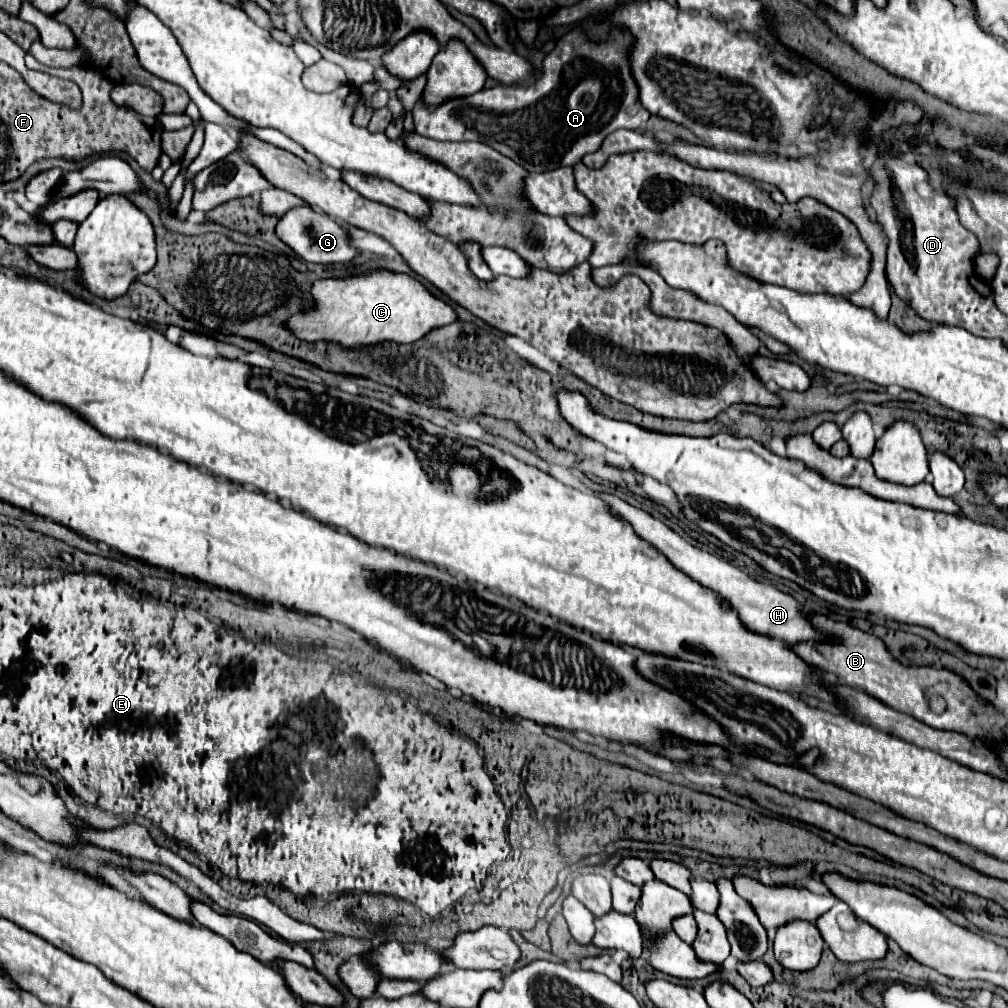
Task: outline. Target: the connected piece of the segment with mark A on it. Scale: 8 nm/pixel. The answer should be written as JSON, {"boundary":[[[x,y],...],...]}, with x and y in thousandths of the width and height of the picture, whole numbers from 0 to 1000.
{"boundary":[[[574,30],[561,34],[551,50],[541,56],[537,75],[523,87],[517,85],[489,85],[485,89],[477,89],[471,95],[451,97],[438,103],[432,109],[424,109],[420,99],[416,99],[410,107],[410,119],[414,133],[430,139],[441,141],[459,141],[473,139],[489,145],[499,155],[511,159],[523,171],[543,171],[555,165],[570,165],[576,161],[580,153],[590,151],[598,137],[610,129],[634,129],[642,119],[644,111],[634,103],[630,81],[626,79],[622,48],[628,38],[620,30],[610,30],[602,44],[586,44],[580,40]]]}

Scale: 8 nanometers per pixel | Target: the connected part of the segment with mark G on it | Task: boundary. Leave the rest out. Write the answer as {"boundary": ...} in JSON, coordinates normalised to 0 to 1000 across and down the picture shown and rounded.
{"boundary":[[[295,204],[295,206],[285,208],[277,216],[273,230],[279,236],[279,240],[283,240],[293,250],[293,254],[303,258],[303,260],[311,260],[311,262],[344,262],[356,252],[354,246],[346,238],[346,228],[340,222],[336,222],[334,218],[330,218],[328,214],[324,214],[316,206]]]}

